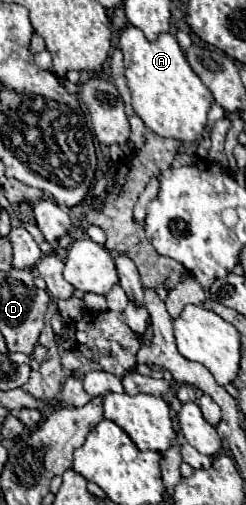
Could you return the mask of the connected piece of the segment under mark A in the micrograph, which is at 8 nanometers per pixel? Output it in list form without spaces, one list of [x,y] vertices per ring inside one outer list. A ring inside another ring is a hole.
[[[127,25],[119,35],[119,49],[125,57],[125,77],[133,97],[131,103],[143,123],[157,135],[197,141],[207,125],[213,95],[189,67],[177,39],[171,33],[161,33],[155,41],[149,41],[141,29]]]

